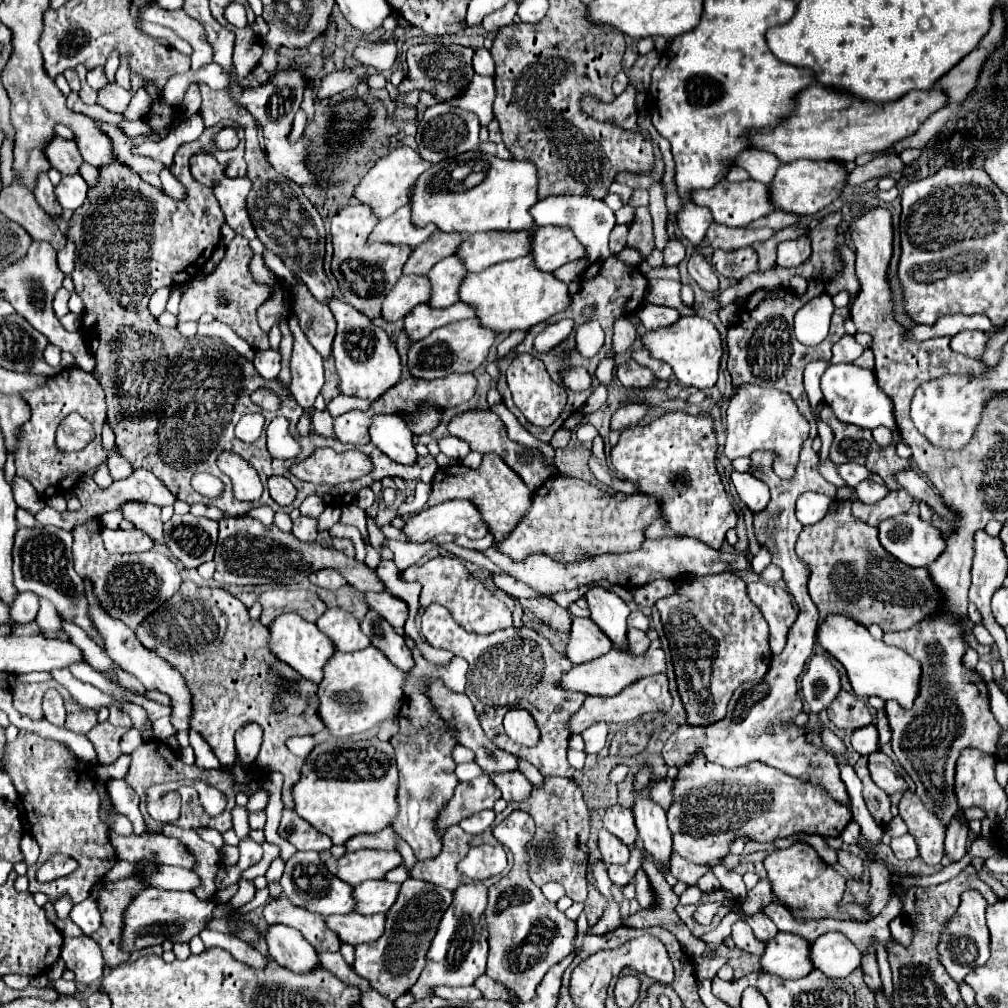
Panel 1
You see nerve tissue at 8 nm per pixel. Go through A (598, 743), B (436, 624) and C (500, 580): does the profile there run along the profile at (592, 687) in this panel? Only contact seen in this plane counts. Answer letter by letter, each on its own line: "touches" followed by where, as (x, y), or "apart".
A: apart
B: touches (569, 690)
C: apart

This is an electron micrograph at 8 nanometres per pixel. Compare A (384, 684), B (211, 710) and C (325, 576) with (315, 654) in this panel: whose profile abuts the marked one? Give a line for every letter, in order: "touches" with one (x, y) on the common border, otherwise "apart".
A: touches (325, 666)
B: touches (287, 663)
C: apart

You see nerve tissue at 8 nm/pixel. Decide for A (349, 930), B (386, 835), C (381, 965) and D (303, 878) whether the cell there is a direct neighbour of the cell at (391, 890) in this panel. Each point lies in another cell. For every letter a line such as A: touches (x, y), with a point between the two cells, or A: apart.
A: touches (368, 914)
B: apart
C: touches (396, 899)
D: touches (354, 898)

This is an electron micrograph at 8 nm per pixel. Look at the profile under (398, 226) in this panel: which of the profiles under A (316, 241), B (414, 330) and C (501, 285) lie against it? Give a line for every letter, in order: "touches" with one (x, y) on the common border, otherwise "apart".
A: apart
B: apart
C: apart

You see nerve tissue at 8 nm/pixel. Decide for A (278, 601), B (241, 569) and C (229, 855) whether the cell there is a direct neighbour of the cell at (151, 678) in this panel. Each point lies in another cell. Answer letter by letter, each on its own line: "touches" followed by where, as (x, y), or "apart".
A: apart
B: apart
C: apart

